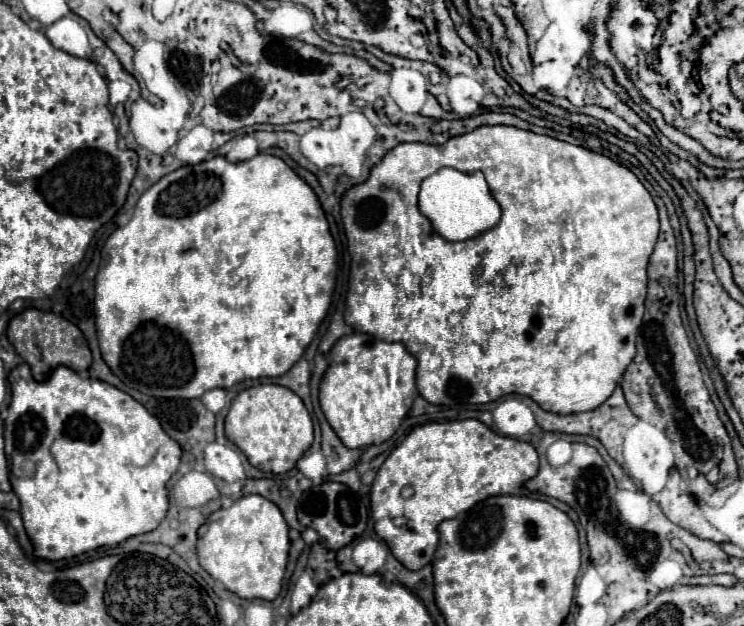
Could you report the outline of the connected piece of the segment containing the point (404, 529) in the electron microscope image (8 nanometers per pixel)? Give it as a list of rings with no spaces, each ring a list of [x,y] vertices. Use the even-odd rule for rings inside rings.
[[[452,420],[452,422],[428,422],[414,427],[406,440],[386,458],[380,466],[376,480],[370,490],[370,506],[374,518],[376,534],[388,544],[390,552],[398,562],[408,570],[420,570],[432,562],[438,548],[438,526],[444,520],[456,518],[460,512],[466,512],[480,500],[498,494],[512,494],[518,486],[538,474],[538,452],[532,444],[500,436],[486,428],[480,420]],[[412,486],[414,494],[402,498],[402,488]]]

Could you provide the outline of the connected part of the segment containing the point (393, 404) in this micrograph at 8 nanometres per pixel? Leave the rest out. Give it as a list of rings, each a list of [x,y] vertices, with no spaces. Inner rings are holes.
[[[350,334],[332,348],[332,362],[320,384],[320,406],[326,420],[348,448],[364,448],[386,442],[402,424],[416,398],[416,358],[398,342],[382,342],[368,334]]]

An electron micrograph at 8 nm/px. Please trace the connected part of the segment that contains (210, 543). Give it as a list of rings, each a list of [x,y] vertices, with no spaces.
[[[242,496],[230,508],[214,512],[198,530],[200,566],[240,598],[274,600],[280,594],[290,550],[288,524],[264,496]]]

